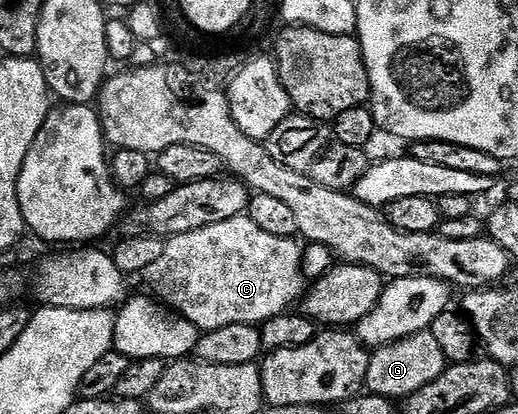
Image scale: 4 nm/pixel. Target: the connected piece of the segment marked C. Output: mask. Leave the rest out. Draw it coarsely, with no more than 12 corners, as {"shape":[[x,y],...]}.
{"shape":[[248,214],[165,240],[148,291],[202,333],[302,299],[302,245]]}

